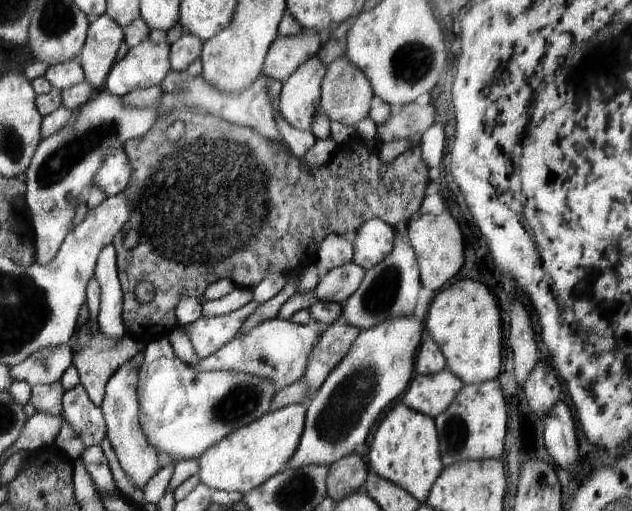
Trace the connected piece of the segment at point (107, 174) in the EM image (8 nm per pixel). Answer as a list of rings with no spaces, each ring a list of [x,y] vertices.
[[[121,148],[111,153],[95,175],[95,183],[106,197],[122,193],[128,184],[131,167],[125,151]]]

